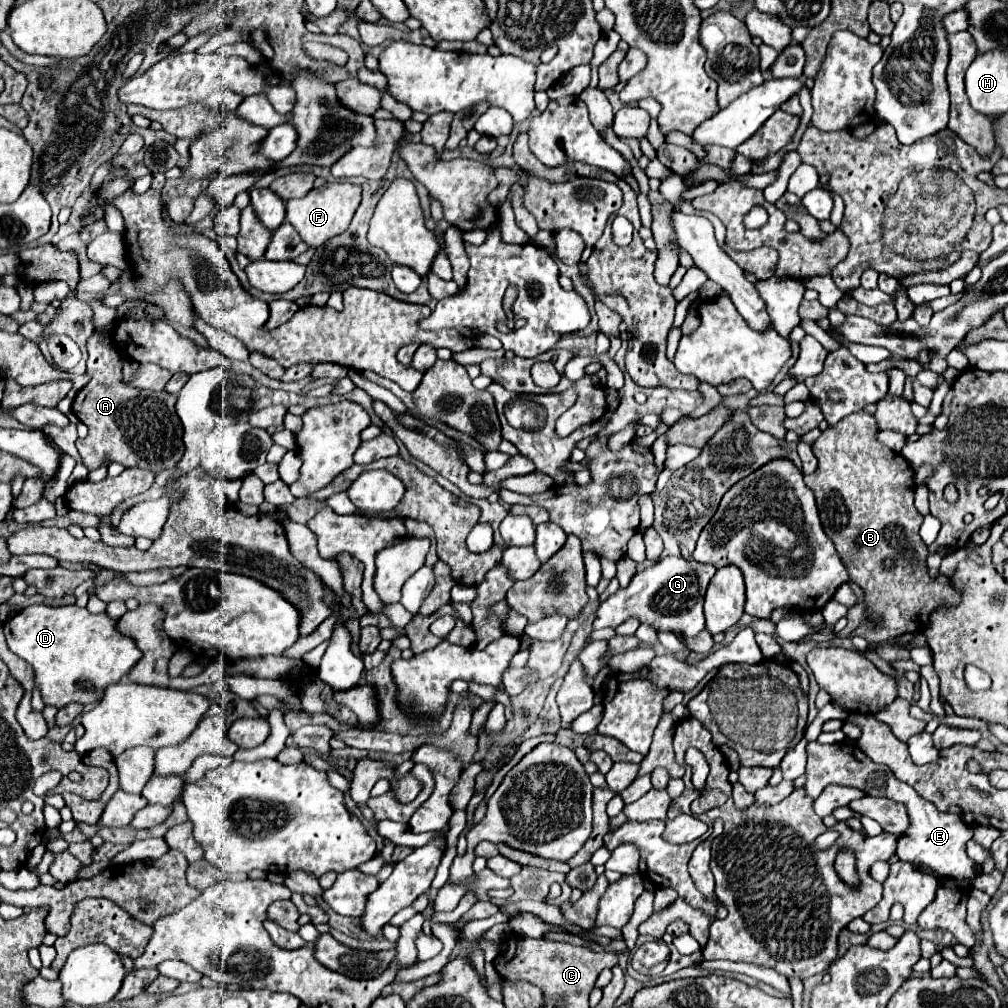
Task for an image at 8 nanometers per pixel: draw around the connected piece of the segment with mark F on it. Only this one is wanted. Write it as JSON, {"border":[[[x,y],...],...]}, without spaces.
{"border":[[[326,183],[322,187],[312,189],[308,195],[300,199],[286,201],[286,221],[300,233],[300,237],[310,247],[320,247],[328,239],[344,233],[354,217],[354,211],[358,209],[362,199],[362,187],[352,183]]]}

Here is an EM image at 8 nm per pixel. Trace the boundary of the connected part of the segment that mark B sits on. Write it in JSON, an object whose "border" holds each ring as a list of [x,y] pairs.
{"border":[[[860,411],[860,413],[852,413],[848,417],[844,417],[840,423],[836,425],[830,425],[826,431],[822,431],[822,435],[812,443],[812,451],[814,455],[818,457],[818,469],[812,473],[812,475],[804,475],[804,483],[814,491],[814,497],[816,497],[816,505],[818,505],[818,513],[820,513],[820,521],[822,521],[822,527],[826,531],[826,535],[832,539],[848,575],[850,575],[850,581],[858,583],[864,593],[866,593],[866,603],[868,603],[868,615],[876,615],[880,613],[884,617],[884,621],[880,625],[870,625],[868,621],[864,621],[862,625],[851,634],[850,638],[854,636],[862,636],[868,641],[871,650],[875,650],[880,641],[888,639],[888,637],[896,637],[896,635],[904,635],[904,633],[920,633],[928,627],[928,621],[930,621],[930,613],[940,607],[940,603],[948,603],[948,605],[954,605],[960,601],[960,593],[950,585],[950,579],[948,577],[938,577],[938,579],[930,579],[928,577],[928,567],[926,567],[926,557],[928,557],[928,547],[922,543],[920,535],[918,535],[918,529],[922,525],[922,515],[916,511],[914,507],[914,469],[910,467],[910,463],[896,451],[888,449],[886,445],[878,443],[876,439],[876,433],[878,433],[878,423],[874,419],[874,415],[866,413],[866,411]]]}

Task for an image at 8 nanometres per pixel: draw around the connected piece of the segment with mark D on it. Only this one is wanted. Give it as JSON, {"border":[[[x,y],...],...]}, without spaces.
{"border":[[[30,605],[4,623],[4,635],[10,651],[34,667],[36,687],[42,691],[44,703],[62,709],[74,701],[98,703],[104,689],[118,683],[140,661],[142,651],[132,637],[124,637],[116,629],[116,623],[106,613],[92,615],[78,605]]]}

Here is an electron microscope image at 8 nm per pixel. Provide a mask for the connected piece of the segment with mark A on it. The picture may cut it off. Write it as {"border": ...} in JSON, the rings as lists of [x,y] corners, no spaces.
{"border":[[[94,333],[88,343],[90,383],[76,395],[74,413],[90,429],[86,439],[76,441],[82,465],[88,469],[100,467],[106,459],[118,461],[124,467],[140,467],[154,473],[176,467],[184,455],[182,423],[176,415],[176,395],[166,391],[142,391],[122,383],[124,357],[118,347],[104,335]]]}

